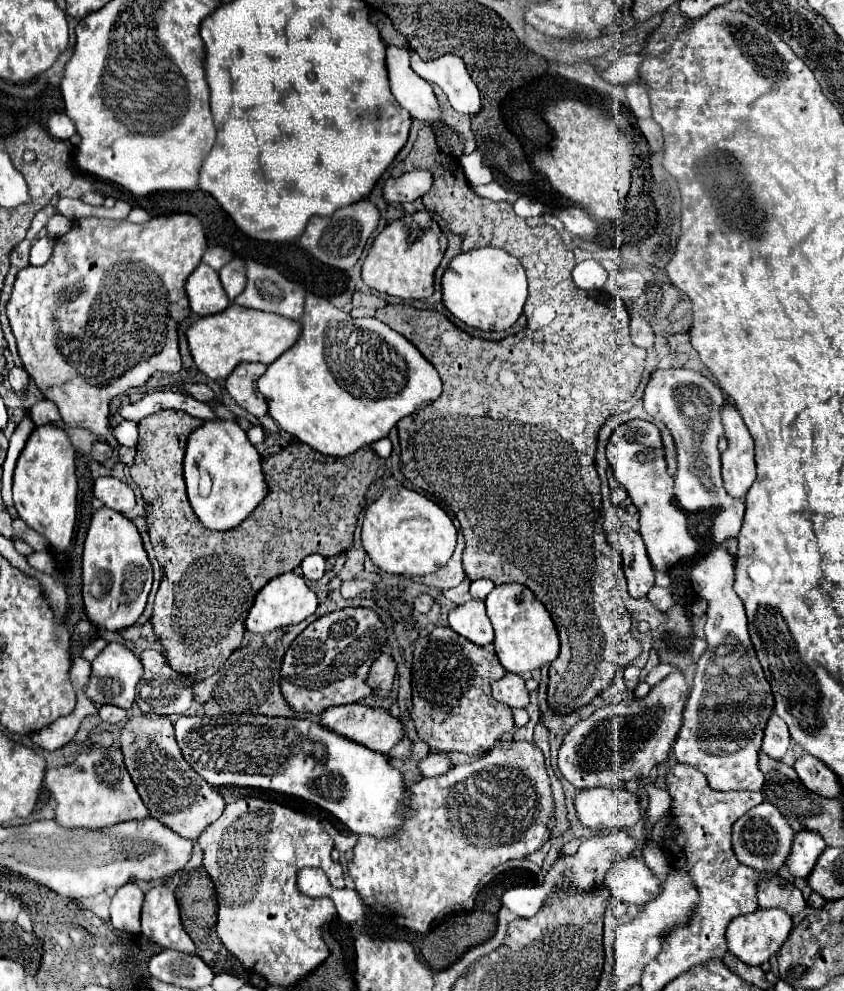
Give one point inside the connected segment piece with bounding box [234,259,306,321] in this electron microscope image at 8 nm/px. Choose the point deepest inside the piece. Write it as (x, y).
(267, 289)

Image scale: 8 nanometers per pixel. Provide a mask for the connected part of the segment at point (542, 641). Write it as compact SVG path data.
M504 583L494 587L486 597L488 617L494 627L494 649L500 665L510 673L526 673L552 663L558 657L560 641L554 621L536 595L518 583Z

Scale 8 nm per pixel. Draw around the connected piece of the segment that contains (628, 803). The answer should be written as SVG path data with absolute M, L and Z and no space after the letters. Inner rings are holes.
M582 789L574 797L576 817L584 827L612 831L640 821L638 797L626 789Z

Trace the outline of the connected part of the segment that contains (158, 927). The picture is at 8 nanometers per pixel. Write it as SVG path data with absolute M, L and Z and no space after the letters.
M160 885L146 893L142 907L140 933L160 949L194 953L196 947L180 923L180 911L174 893Z

